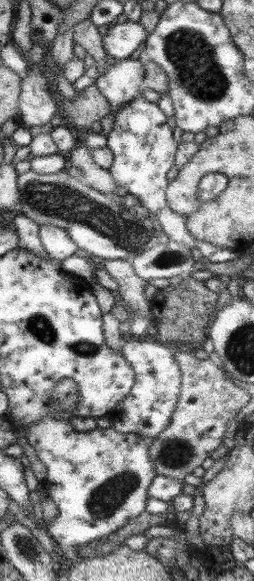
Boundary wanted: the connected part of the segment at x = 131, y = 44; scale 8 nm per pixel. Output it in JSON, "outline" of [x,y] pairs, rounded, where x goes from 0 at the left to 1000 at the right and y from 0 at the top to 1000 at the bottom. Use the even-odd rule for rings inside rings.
{"outline":[[[496,36],[484,41],[453,41],[429,55],[406,62],[398,77],[406,88],[453,105],[500,102],[535,83],[567,72],[575,62],[571,50],[547,38]]]}

